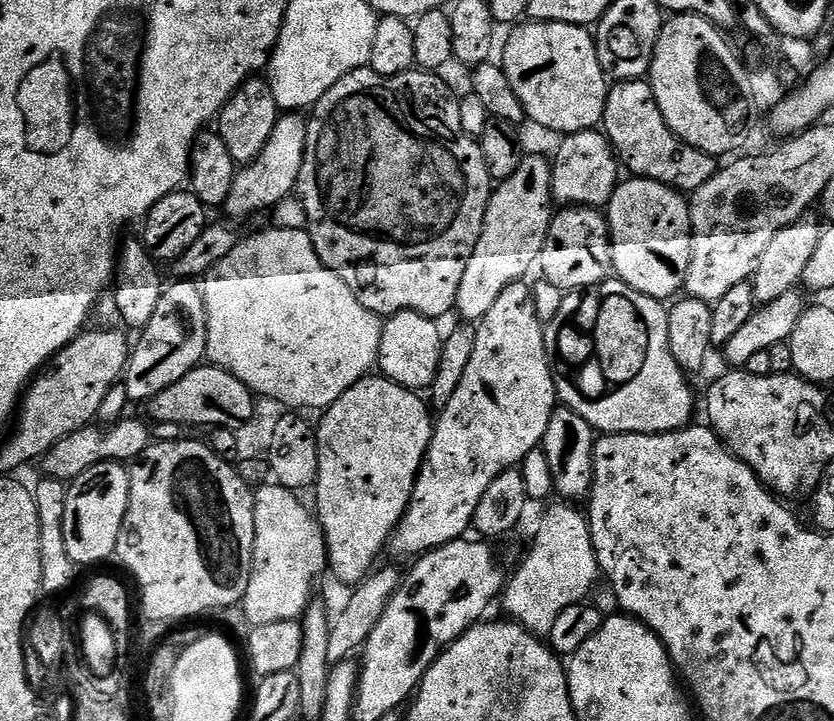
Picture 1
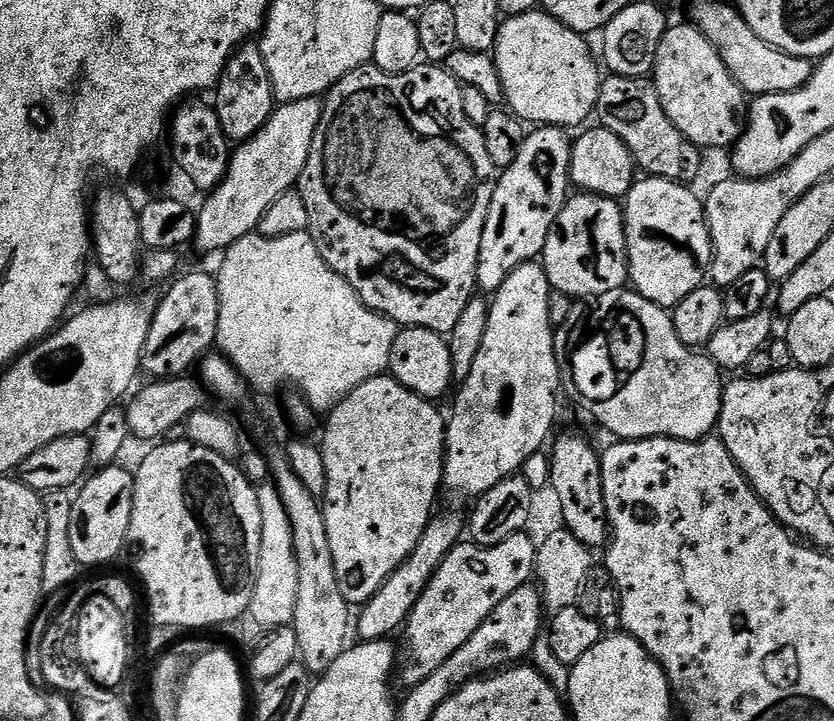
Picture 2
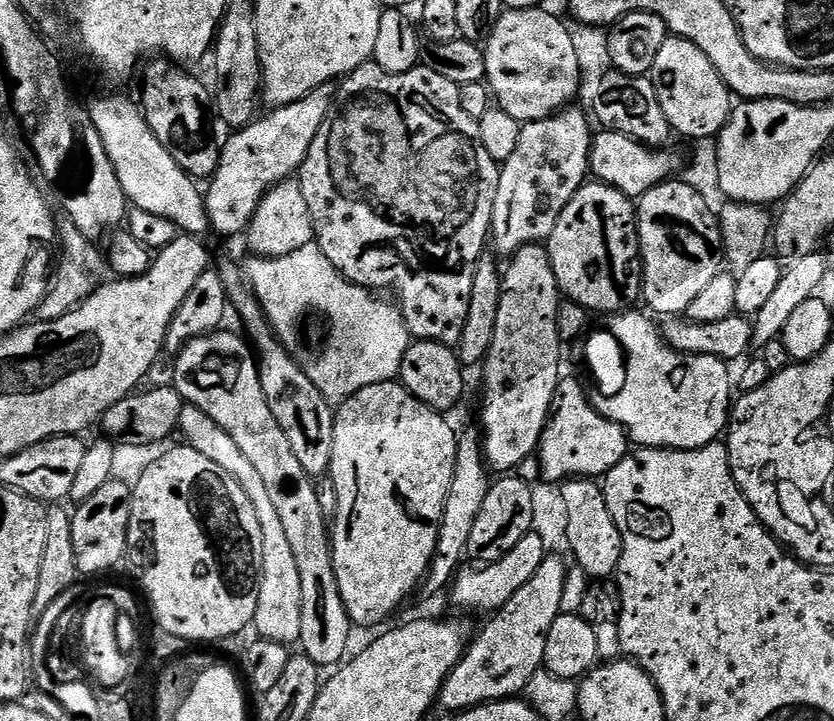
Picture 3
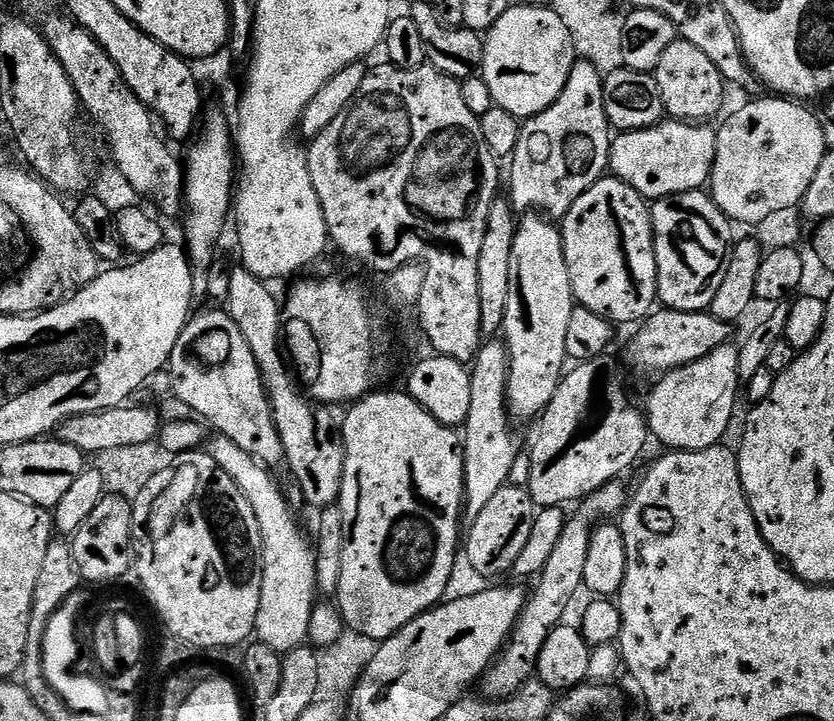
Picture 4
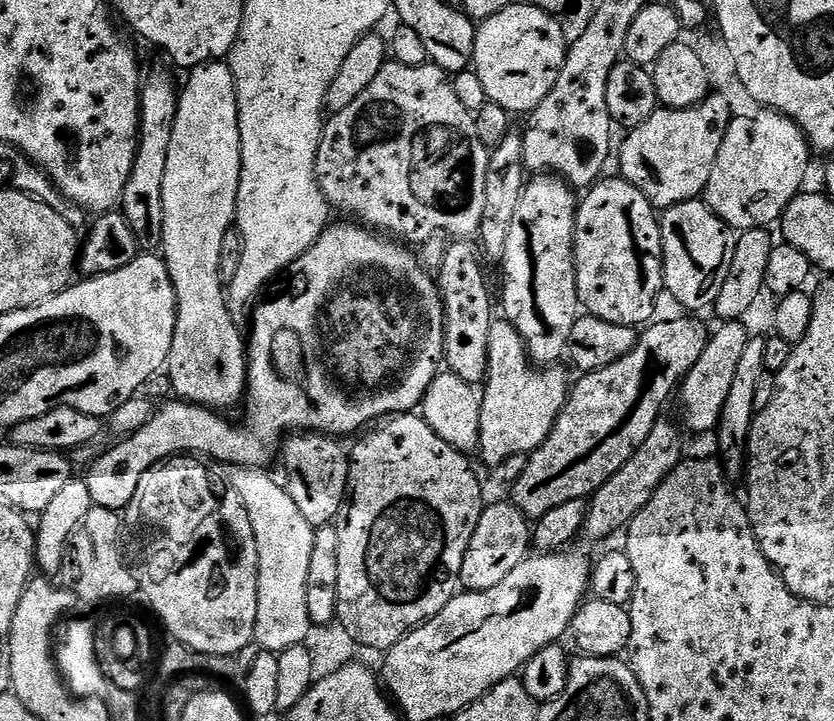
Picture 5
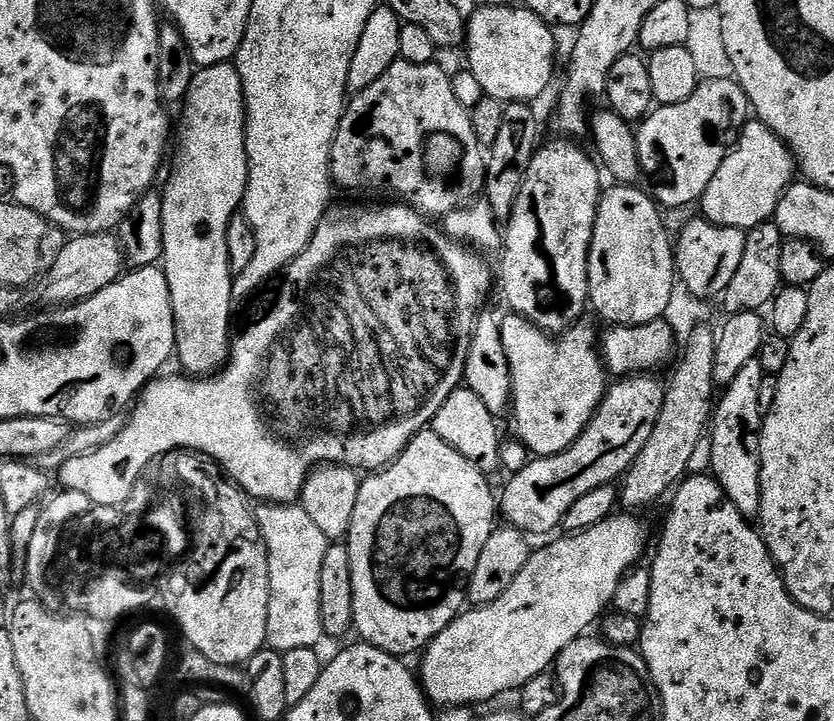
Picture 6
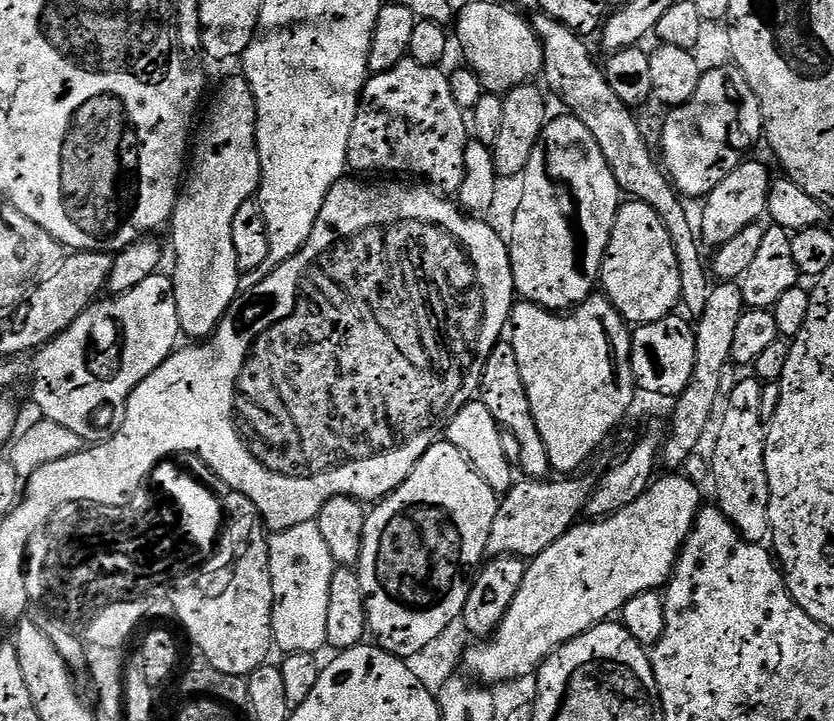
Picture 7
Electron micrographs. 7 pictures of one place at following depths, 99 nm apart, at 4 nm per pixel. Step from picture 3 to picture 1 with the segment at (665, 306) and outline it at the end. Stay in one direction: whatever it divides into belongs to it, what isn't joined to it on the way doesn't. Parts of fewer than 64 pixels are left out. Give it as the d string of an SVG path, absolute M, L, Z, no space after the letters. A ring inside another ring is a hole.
M628 178L617 184L606 205L606 219L608 236L612 240L615 279L638 290L638 294L646 294L661 302L679 297L684 292L684 279L690 270L692 257L692 209L689 201L676 189L664 184Z

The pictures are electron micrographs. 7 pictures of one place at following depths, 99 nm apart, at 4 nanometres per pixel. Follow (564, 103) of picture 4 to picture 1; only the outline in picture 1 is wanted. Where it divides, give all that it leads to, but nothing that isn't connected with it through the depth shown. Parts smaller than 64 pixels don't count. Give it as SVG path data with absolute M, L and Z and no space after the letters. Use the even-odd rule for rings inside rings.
M525 155L518 170L495 185L488 203L478 246L474 246L466 274L462 274L462 286L458 286L455 311L460 312L461 321L479 322L506 286L523 281L524 275L537 267L553 215L551 163L540 156Z

